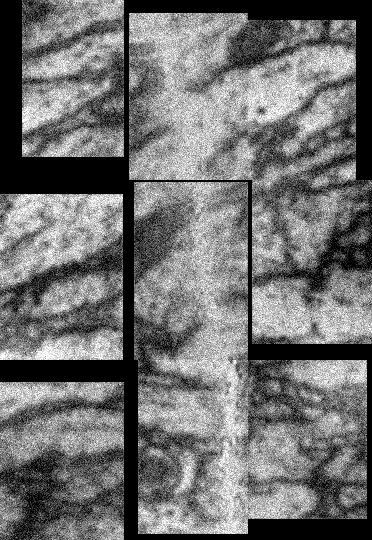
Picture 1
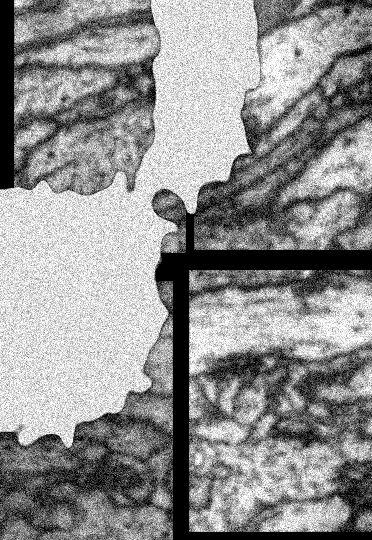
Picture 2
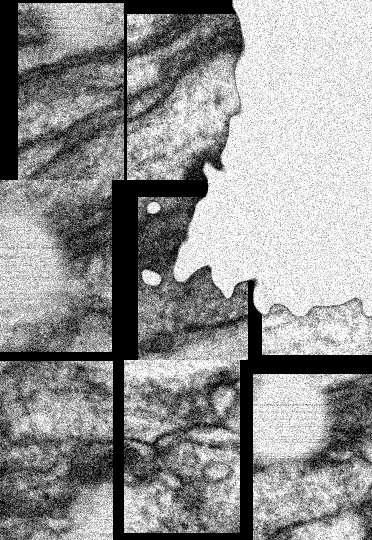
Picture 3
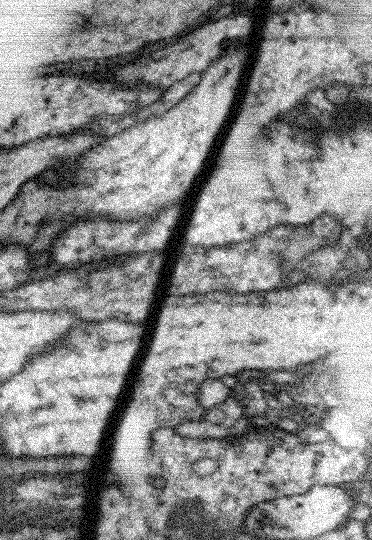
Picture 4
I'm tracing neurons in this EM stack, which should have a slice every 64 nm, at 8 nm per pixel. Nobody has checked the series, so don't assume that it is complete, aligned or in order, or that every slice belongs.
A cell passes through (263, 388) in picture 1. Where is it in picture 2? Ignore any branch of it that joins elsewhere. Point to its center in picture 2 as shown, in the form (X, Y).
(280, 406)

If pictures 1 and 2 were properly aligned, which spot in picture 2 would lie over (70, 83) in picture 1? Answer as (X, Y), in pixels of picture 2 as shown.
(65, 77)

